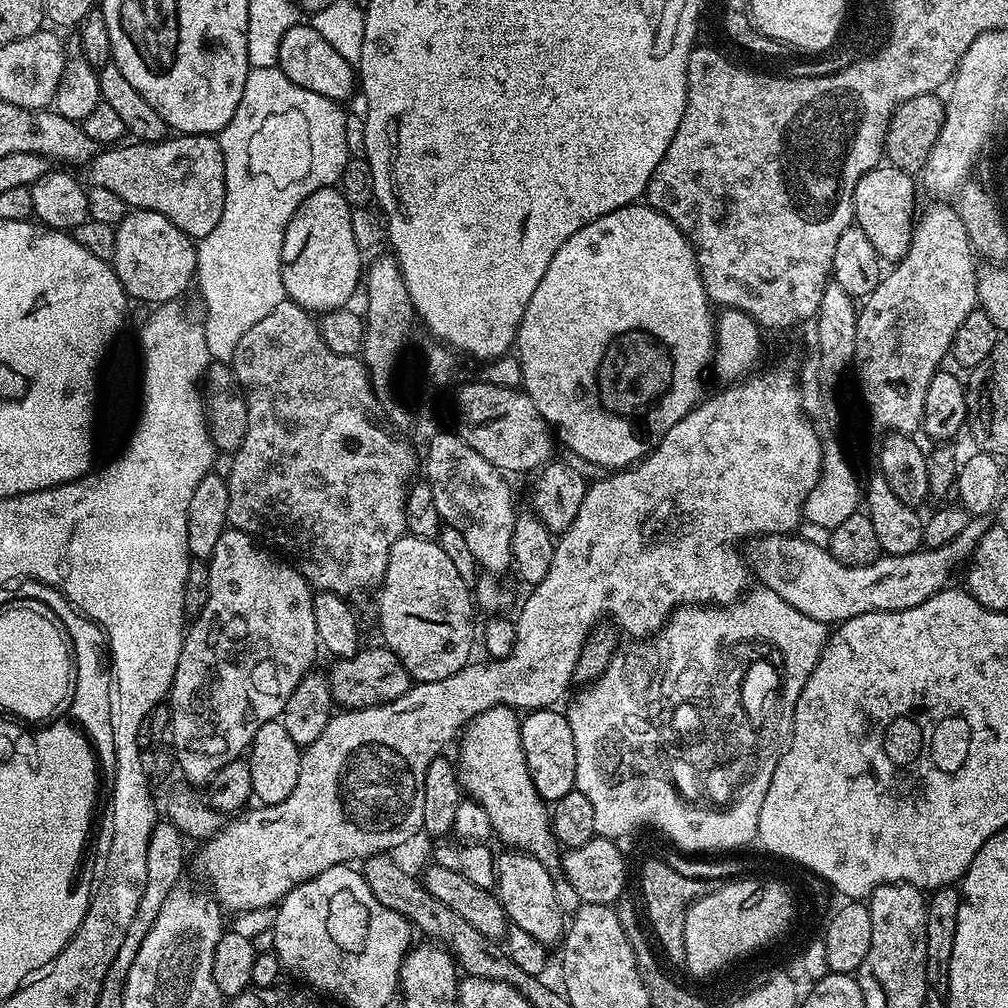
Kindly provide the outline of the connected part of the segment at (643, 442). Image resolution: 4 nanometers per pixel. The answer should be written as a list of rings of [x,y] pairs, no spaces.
[[[647,203],[628,204],[625,208],[614,210],[602,218],[584,224],[550,258],[550,266],[546,266],[546,274],[542,274],[542,282],[538,282],[538,290],[530,298],[526,306],[526,314],[522,314],[522,322],[516,330],[514,352],[520,355],[520,376],[524,379],[523,391],[538,406],[542,418],[557,433],[564,435],[564,444],[572,448],[576,456],[581,456],[588,464],[597,464],[604,470],[624,470],[644,459],[653,448],[660,445],[660,439],[680,419],[701,403],[700,391],[704,388],[704,371],[709,371],[714,360],[716,346],[716,326],[714,308],[704,293],[704,283],[700,277],[700,266],[696,263],[696,254],[686,237],[658,210],[648,207]]]

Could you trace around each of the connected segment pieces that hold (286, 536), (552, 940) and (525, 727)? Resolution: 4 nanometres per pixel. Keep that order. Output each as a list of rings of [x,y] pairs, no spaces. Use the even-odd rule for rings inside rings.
[[[285,298],[282,302],[278,302],[278,306],[274,306],[274,310],[270,310],[270,314],[266,314],[266,318],[262,318],[262,322],[250,326],[250,330],[242,334],[242,342],[238,342],[234,350],[230,367],[239,381],[244,400],[248,404],[248,417],[252,420],[252,428],[246,426],[244,441],[235,452],[233,469],[226,477],[229,488],[228,524],[256,538],[265,536],[266,539],[273,540],[282,551],[289,552],[293,556],[291,559],[295,567],[300,569],[300,573],[313,589],[333,592],[345,598],[352,598],[355,592],[360,592],[363,588],[375,589],[384,579],[392,544],[398,542],[398,538],[406,532],[404,511],[408,486],[413,479],[412,471],[416,468],[416,456],[412,453],[407,439],[402,438],[399,444],[392,444],[392,440],[388,440],[388,435],[384,436],[389,429],[386,427],[380,432],[380,429],[385,426],[383,423],[380,423],[377,428],[372,428],[372,423],[368,424],[368,414],[365,409],[360,409],[358,404],[364,392],[366,396],[366,385],[369,383],[363,359],[356,356],[339,356],[330,350],[323,340],[319,323],[314,319],[313,313]]]
[[[504,850],[504,853],[499,853],[496,856],[494,891],[515,927],[526,930],[526,934],[534,934],[534,938],[538,938],[538,942],[545,946],[561,943],[566,931],[566,913],[558,906],[558,898],[554,898],[553,873],[542,866],[538,858],[519,850]]]
[[[556,708],[533,709],[520,723],[523,753],[535,789],[546,802],[555,803],[558,798],[575,789],[577,772],[577,751],[574,750],[574,736],[571,733],[567,715]]]

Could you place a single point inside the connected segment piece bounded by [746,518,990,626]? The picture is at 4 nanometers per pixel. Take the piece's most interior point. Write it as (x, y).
(810, 578)

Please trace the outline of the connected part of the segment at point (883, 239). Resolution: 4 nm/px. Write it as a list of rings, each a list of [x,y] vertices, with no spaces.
[[[877,166],[872,168],[866,174],[862,174],[862,178],[858,178],[858,186],[854,190],[854,198],[852,206],[854,209],[855,223],[864,231],[866,238],[870,238],[870,243],[874,246],[874,250],[880,256],[881,261],[895,262],[900,260],[906,254],[906,250],[912,241],[912,229],[914,227],[914,214],[912,211],[916,208],[916,188],[918,192],[918,184],[916,184],[911,175],[891,166]]]

